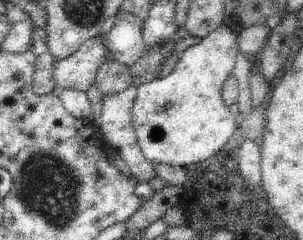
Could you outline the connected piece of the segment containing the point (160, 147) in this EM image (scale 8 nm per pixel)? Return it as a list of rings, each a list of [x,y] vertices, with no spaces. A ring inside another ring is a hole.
[[[222,24],[200,42],[184,51],[174,70],[165,77],[150,82],[141,82],[137,86],[137,95],[131,108],[133,127],[138,146],[142,154],[154,163],[164,163],[175,167],[188,167],[218,154],[219,150],[238,128],[239,118],[233,115],[223,101],[223,86],[231,75],[238,54],[238,36],[229,27]]]

